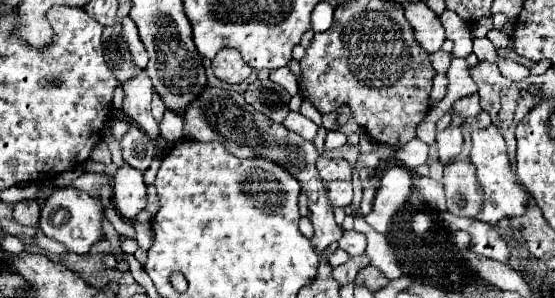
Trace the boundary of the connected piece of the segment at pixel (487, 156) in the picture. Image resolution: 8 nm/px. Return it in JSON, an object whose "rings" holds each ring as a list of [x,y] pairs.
{"rings":[[[490,125],[488,129],[472,133],[470,161],[474,163],[478,181],[484,189],[484,205],[482,205],[482,211],[474,217],[476,221],[488,223],[488,225],[498,225],[502,219],[518,217],[518,215],[526,213],[530,195],[518,183],[518,179],[512,175],[512,167],[510,167],[510,161],[508,161],[508,155],[506,155],[506,143],[504,143],[504,137],[498,131],[498,127]]]}

